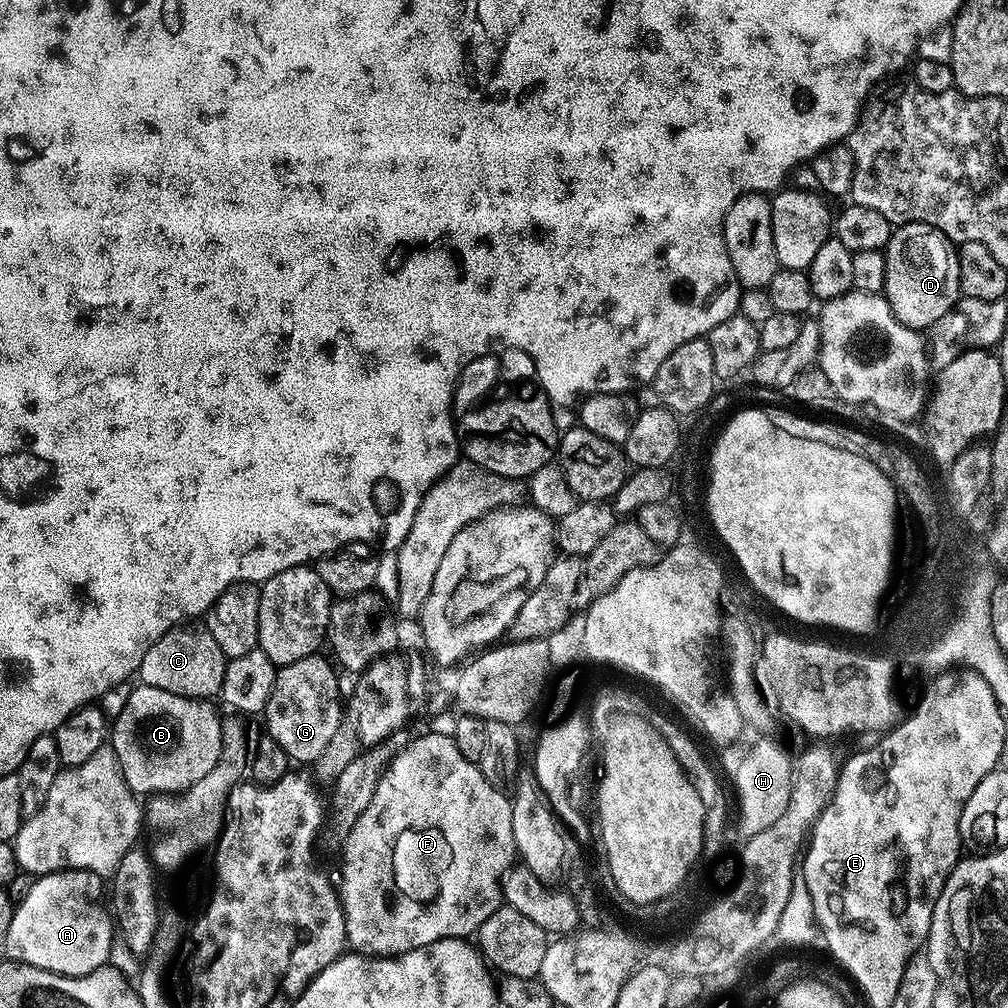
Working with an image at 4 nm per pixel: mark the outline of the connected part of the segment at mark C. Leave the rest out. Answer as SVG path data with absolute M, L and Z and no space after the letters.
M174 627L166 634L162 634L158 642L149 646L146 658L142 658L140 663L139 683L146 688L166 690L170 694L178 694L191 700L219 697L226 658L218 642L214 642L214 638L208 633L207 627L188 627Z

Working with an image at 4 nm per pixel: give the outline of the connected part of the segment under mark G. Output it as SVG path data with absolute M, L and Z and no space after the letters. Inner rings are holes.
M307 656L283 665L276 673L274 690L270 690L270 698L262 713L262 719L268 723L267 735L272 736L274 742L286 750L289 761L295 763L296 760L300 764L319 761L322 750L330 746L330 740L345 719L344 708L340 705L337 669L333 661L325 656Z

